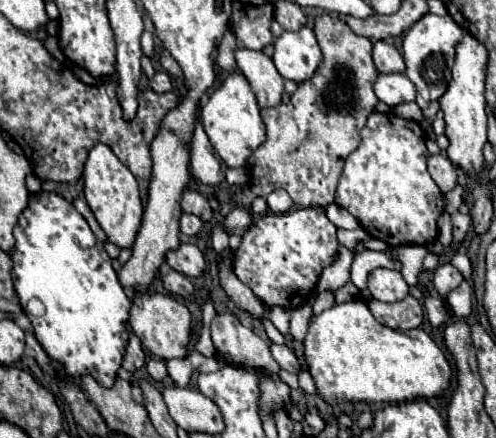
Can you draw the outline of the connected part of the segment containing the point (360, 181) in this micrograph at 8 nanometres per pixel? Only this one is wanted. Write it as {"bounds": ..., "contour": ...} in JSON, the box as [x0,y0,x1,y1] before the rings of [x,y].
{"bounds":[336,112,444,248],"contour":[[[372,112],[368,116],[366,126],[362,128],[362,142],[360,146],[346,158],[342,178],[338,182],[336,190],[336,204],[346,208],[350,214],[358,218],[362,228],[382,242],[386,242],[392,248],[406,246],[406,244],[418,244],[428,246],[436,242],[438,236],[438,218],[444,212],[444,194],[432,180],[432,176],[426,170],[428,150],[426,150],[426,134],[420,128],[418,122],[400,118],[396,114],[378,114]]]}

